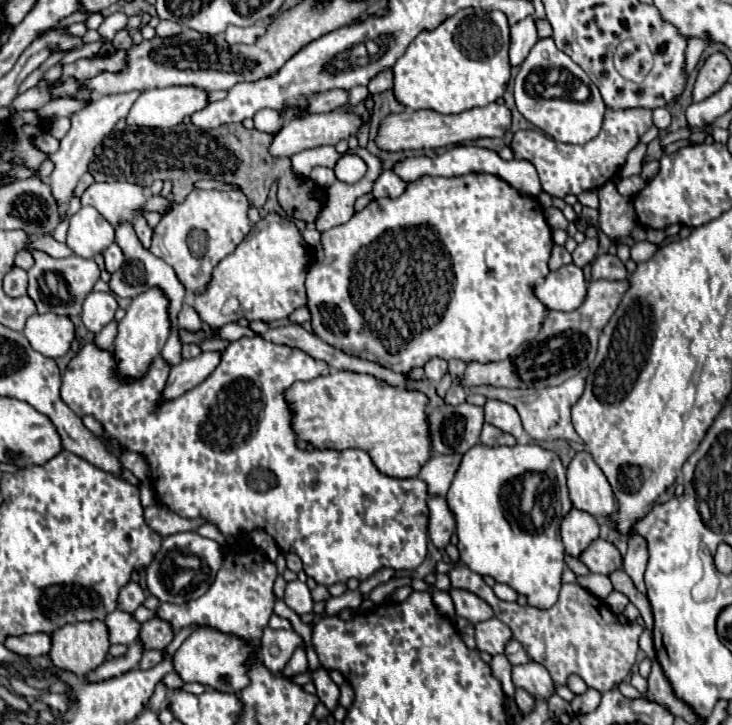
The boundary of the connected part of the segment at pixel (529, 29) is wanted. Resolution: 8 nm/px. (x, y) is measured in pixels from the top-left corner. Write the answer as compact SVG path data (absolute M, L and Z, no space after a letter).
M527 16L527 20L519 20L519 24L511 26L511 66L519 66L527 58L527 52L535 46L537 38L539 36L533 16Z

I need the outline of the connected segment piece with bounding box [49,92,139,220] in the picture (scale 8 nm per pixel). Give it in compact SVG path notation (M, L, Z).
M139 92L111 94L111 96L95 98L87 108L83 108L81 112L71 116L69 132L61 140L59 150L49 156L55 162L55 170L53 170L51 178L49 178L49 184L51 184L51 194L55 196L55 202L59 204L59 220L65 220L65 216L67 216L71 194L73 194L79 178L83 176L83 172L87 172L87 166L89 166L89 160L93 156L95 146L103 140L103 136L107 136L107 132L111 132L115 128L117 120L127 116L127 112L133 106L133 102L137 100L137 96L139 96Z

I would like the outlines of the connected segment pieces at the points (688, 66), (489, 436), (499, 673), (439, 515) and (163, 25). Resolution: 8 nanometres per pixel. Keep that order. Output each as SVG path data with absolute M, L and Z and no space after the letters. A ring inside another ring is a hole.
M693 38L689 44L687 44L687 52L685 52L685 68L683 72L687 72L687 76L693 72L693 68L697 66L697 60L699 56L703 54L703 50L707 48L707 40L701 40L701 38Z
M485 424L483 426L483 432L481 432L481 444L485 446L515 446L515 438L491 424Z
M497 654L497 656L491 658L489 668L491 668L491 674L499 680L505 696L511 698L513 692L515 692L515 686L513 686L513 682L511 682L511 664L509 664L509 660L507 660L503 654Z
M433 496L427 500L429 508L429 524L427 524L427 536L437 546L443 550L449 544L449 538L455 528L455 518L451 510L447 508L447 502L441 496Z
M161 20L159 26L155 28L155 32L157 32L157 36L175 36L181 32L181 26L171 20Z

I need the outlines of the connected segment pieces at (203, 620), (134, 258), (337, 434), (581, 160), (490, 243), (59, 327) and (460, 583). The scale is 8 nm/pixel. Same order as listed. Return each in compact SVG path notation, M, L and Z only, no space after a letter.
M223 548L223 568L217 572L211 588L197 600L189 600L185 604L159 604L157 618L171 624L173 634L177 634L185 626L213 626L225 634L241 636L251 644L259 644L263 628L273 614L273 582L277 578L277 568L265 556L257 556L257 552L243 552L241 556L233 556L229 548Z
M119 222L119 224L115 226L115 244L123 250L125 260L123 260L123 266L121 266L117 272L111 274L109 290L111 290L115 296L121 296L121 298L135 298L135 296L139 296L141 292L147 292L147 290L151 290L151 288L159 288L159 290L167 296L167 300L169 300L167 310L169 310L169 316L171 316L171 334L169 334L167 344L165 344L163 350L161 350L161 356L163 356L163 360L165 360L169 366L179 364L179 362L183 360L183 358L181 358L181 346L183 346L183 342L179 340L177 314L179 314L179 310L181 310L181 306L183 306L183 300L185 300L185 294L187 294L185 288L183 288L183 284L179 282L175 270L173 270L167 262L163 262L161 258L157 258L155 254L151 254L147 248L143 248L143 244L139 242L139 238L137 238L131 222Z
M337 370L327 376L319 376L309 382L295 382L287 392L283 392L287 404L291 404L291 428L295 428L297 438L305 440L315 448L329 450L347 450L359 448L365 450L375 468L391 478L415 478L419 468L429 460L429 426L427 426L427 396L407 388L393 388L383 380L377 380L369 374L357 374L347 370Z
M607 108L601 132L581 146L557 142L539 130L519 130L513 136L511 148L515 150L515 158L529 160L537 168L541 186L547 194L565 198L567 194L577 196L585 190L597 190L605 182L613 180L615 174L619 174L619 170L623 168L627 154L637 146L639 136L645 134L651 126L653 120L649 108L627 108L627 110Z
M471 172L463 176L443 178L443 176L423 176L415 182L409 182L403 196L395 200L373 200L369 206L365 206L361 212L355 212L345 224L333 226L321 234L323 244L323 258L309 266L305 288L307 288L307 308L311 312L311 326L315 336L319 336L323 342L331 344L333 348L339 348L341 352L347 352L351 356L359 356L365 360L371 360L379 366L391 368L395 372L411 372L413 368L425 366L431 358L459 358L465 364L469 362L499 362L511 356L523 342L533 340L539 334L539 328L543 320L547 318L549 308L535 296L535 286L541 284L547 278L547 260L553 250L553 234L547 224L545 212L541 210L541 204L533 196L523 196L511 184L507 184L503 178L495 174L485 172Z
M53 312L33 314L27 318L23 336L43 356L59 358L69 352L75 340L75 324L69 316L55 316Z
M467 566L453 568L449 572L449 580L453 588L463 588L483 598L493 608L495 618L511 628L513 638L521 642L529 658L549 670L555 684L565 684L569 674L577 674L585 680L587 686L597 688L599 692L607 692L617 688L617 684L631 674L631 666L635 664L639 650L637 640L643 632L643 626L637 622L629 622L627 626L619 624L615 614L609 612L609 608L585 588L577 584L563 584L559 600L551 608L541 610L499 600L483 582L483 578L471 572Z

